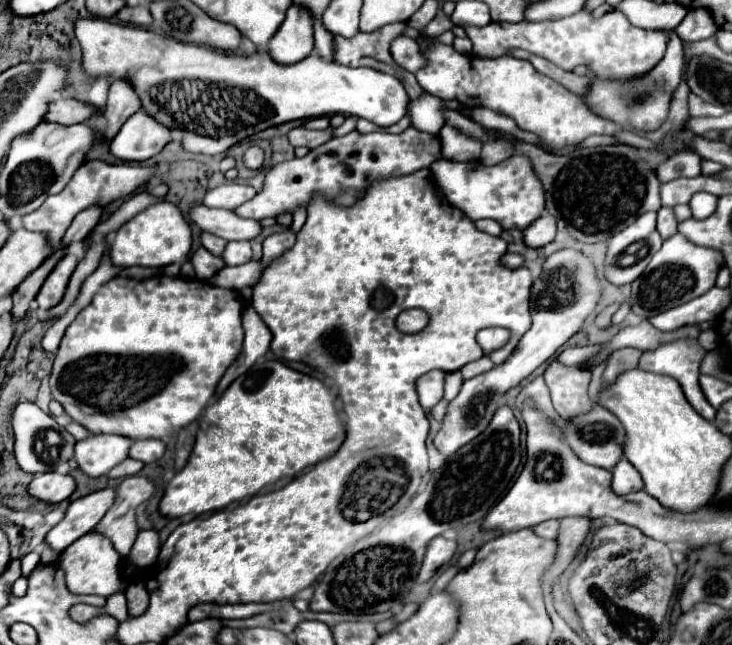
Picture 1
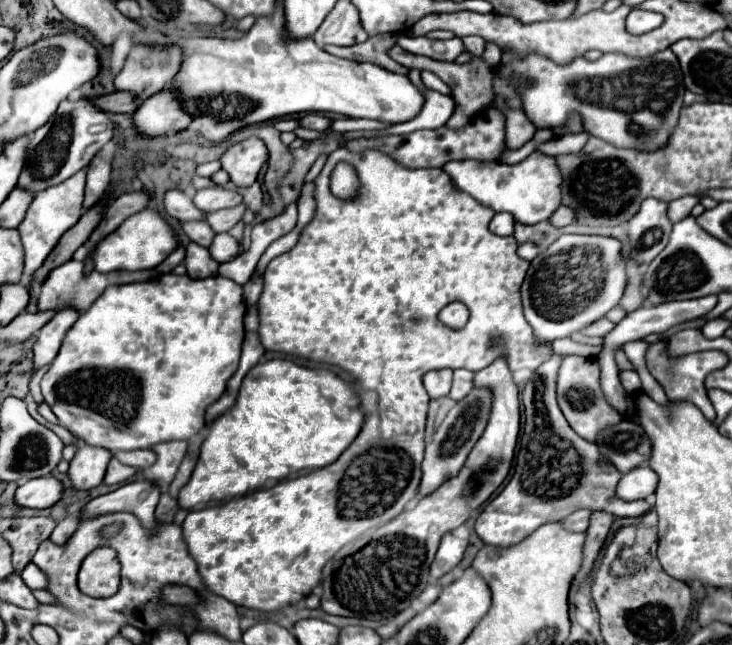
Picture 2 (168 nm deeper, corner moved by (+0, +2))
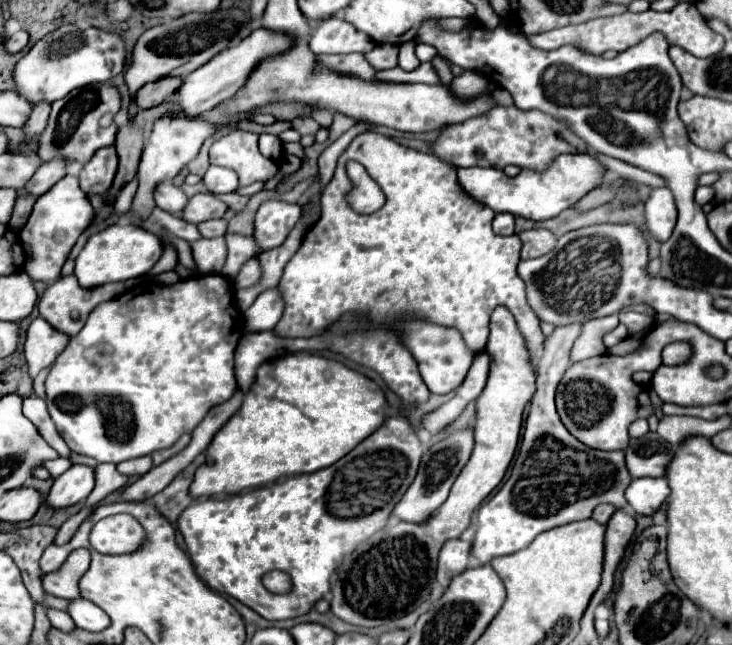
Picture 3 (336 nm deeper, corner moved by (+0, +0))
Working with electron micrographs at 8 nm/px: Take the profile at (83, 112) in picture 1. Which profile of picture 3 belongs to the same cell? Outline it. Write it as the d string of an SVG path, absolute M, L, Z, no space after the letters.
M161 78L157 82L151 82L151 84L145 84L143 88L139 88L137 94L133 96L133 102L139 108L153 108L153 106L165 102L179 86L181 86L181 78Z

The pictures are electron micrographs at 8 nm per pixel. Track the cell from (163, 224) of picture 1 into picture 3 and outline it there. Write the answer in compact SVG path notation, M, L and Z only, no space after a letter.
M115 224L93 234L87 240L85 248L75 260L75 276L81 286L89 286L89 288L107 282L141 278L157 264L161 254L163 254L163 242L155 234L135 224Z

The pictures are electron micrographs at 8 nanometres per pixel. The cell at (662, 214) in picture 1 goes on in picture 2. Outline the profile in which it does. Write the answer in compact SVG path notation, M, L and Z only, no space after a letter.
M687 194L687 196L681 196L681 198L673 200L673 202L669 202L669 220L671 220L671 222L683 220L685 216L691 214L693 206L699 204L699 200L701 200L701 198L695 196L695 194Z

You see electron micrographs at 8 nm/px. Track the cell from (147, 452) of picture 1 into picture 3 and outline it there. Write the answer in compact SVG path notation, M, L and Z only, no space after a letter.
M141 456L141 458L133 458L133 460L125 460L125 462L117 464L117 470L127 476L143 476L151 468L153 468L151 456Z

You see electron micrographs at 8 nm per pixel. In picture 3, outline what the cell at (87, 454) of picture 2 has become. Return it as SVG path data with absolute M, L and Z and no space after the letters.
M73 464L67 472L55 478L47 502L53 508L65 508L83 502L95 486L95 470L83 464Z

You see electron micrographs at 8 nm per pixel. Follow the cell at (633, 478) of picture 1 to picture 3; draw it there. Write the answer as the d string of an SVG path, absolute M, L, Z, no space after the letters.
M635 478L625 490L629 506L637 514L653 514L669 496L665 478Z

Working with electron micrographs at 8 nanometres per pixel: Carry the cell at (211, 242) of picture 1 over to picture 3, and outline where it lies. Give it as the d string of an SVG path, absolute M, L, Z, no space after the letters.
M155 208L153 218L157 218L161 222L161 226L171 234L171 236L177 236L177 238L183 238L187 242L195 242L195 240L201 240L201 232L195 224L191 222L185 222L181 216L173 216L169 212L163 212L161 208Z

